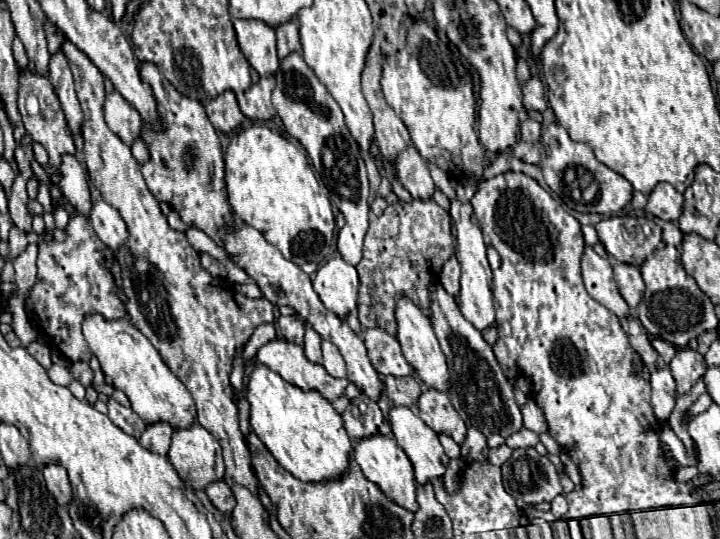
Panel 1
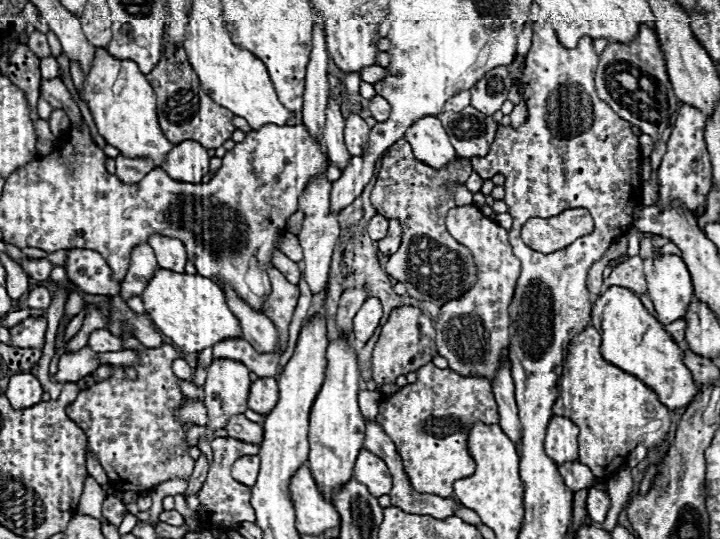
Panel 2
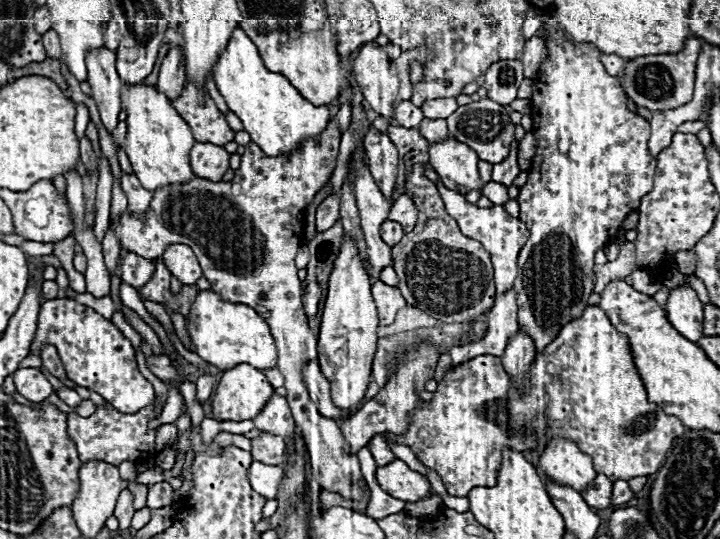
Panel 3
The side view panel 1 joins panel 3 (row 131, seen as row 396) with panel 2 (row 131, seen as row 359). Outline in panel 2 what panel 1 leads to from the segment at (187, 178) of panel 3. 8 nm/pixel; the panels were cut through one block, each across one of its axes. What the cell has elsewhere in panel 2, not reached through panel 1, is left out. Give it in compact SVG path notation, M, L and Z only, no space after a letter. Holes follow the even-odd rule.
M96 48L92 68L88 76L84 76L82 98L92 112L98 134L110 146L118 148L124 156L148 156L150 160L156 160L156 166L160 166L164 152L168 152L172 144L166 140L158 124L156 94L134 62L116 60L106 52L106 48Z

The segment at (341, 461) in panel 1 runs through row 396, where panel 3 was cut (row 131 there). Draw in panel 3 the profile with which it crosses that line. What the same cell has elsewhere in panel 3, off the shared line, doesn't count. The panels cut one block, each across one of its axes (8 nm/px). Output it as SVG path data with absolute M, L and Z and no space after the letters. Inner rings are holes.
M236 28L228 40L228 46L214 68L214 82L228 108L244 122L244 130L266 156L290 154L304 142L318 140L330 122L330 112L326 106L310 104L282 74L270 72L264 66L258 48L242 28Z

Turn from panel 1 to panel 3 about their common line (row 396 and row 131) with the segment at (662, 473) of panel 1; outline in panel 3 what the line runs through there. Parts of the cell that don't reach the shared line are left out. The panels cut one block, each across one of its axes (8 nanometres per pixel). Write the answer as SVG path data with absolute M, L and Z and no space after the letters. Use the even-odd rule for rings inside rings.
M558 30L552 38L546 36L544 42L546 42L546 48L548 48L548 58L540 66L538 80L536 80L538 92L532 98L532 122L534 122L532 132L534 132L534 138L536 138L536 156L532 160L532 170L530 170L528 182L520 188L520 196L516 198L516 202L520 204L520 220L524 220L524 224L530 230L530 238L522 246L520 256L518 256L518 278L514 280L514 290L518 292L518 322L524 328L524 332L528 332L528 336L532 336L536 352L542 352L542 348L548 346L554 340L560 326L564 326L568 320L574 320L576 316L580 316L580 312L588 306L588 296L592 294L594 280L596 280L596 276L594 276L594 254L596 254L596 250L606 246L606 242L612 236L616 236L616 232L622 226L622 220L630 212L638 210L640 196L644 196L652 190L654 172L656 172L656 156L652 156L650 150L648 150L650 124L646 122L646 118L642 118L642 116L638 116L638 114L634 114L626 108L626 94L620 86L620 80L610 76L604 70L604 66L600 62L600 50L594 44L576 44L572 40L572 36L564 34L562 30Z

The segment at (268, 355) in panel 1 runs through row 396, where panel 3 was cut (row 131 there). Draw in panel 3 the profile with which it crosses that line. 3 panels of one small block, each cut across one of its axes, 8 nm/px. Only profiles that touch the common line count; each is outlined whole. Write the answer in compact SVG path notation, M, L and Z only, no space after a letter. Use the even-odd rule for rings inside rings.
M334 120L326 126L318 142L304 142L290 158L264 156L264 152L250 142L232 182L214 184L198 178L184 186L174 184L160 188L154 192L144 216L130 216L130 212L126 212L114 224L114 230L122 248L152 260L160 258L170 244L188 244L198 256L204 278L222 300L248 304L264 316L278 344L278 368L288 390L286 400L308 444L312 480L344 498L360 500L364 484L358 458L348 454L338 422L320 416L302 378L302 368L318 358L318 338L310 332L308 318L302 310L302 282L294 264L304 232L304 208L312 202L314 194L326 186L336 164L338 146L340 132Z

